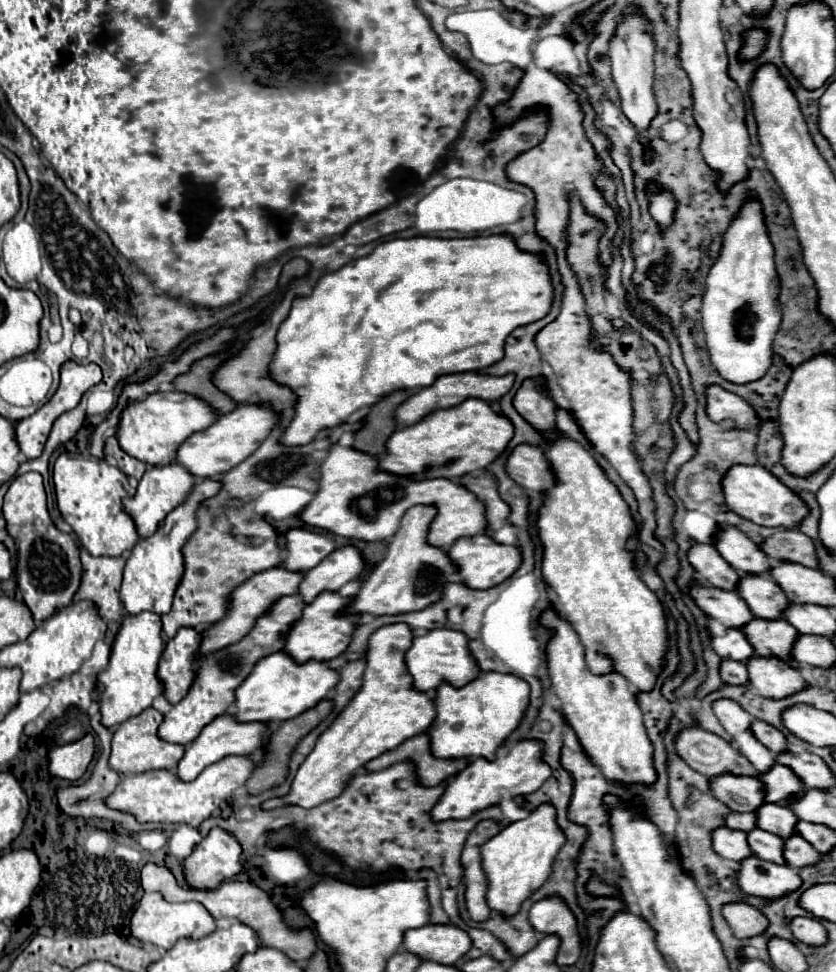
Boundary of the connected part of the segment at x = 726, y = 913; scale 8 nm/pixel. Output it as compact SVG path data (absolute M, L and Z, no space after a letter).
M747 903L725 905L723 907L723 917L727 919L735 937L739 937L739 939L749 939L749 937L761 935L769 927L767 917L761 911L757 911L755 907L747 905Z

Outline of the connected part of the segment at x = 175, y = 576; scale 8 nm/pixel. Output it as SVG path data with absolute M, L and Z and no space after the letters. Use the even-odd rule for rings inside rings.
M211 477L203 479L199 485L193 487L187 501L181 503L179 507L175 507L165 517L165 523L153 535L149 535L147 539L141 539L133 547L131 559L127 559L123 587L121 587L121 601L129 615L135 615L141 611L155 611L159 615L169 613L175 591L185 573L183 547L189 541L189 537L197 531L197 509L205 499L215 497L221 491L221 487L223 487L223 483L217 479L211 479Z

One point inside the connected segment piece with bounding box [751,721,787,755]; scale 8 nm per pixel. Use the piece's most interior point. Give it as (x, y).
(770, 737)

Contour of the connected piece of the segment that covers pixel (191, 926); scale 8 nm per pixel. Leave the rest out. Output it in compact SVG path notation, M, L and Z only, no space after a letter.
M145 893L145 897L141 899L139 907L135 909L135 913L131 917L131 933L139 941L153 943L161 949L171 949L181 937L201 939L201 937L213 933L215 929L217 929L215 919L201 903L195 903L195 901L171 903L171 901L165 901L165 897L161 893Z

